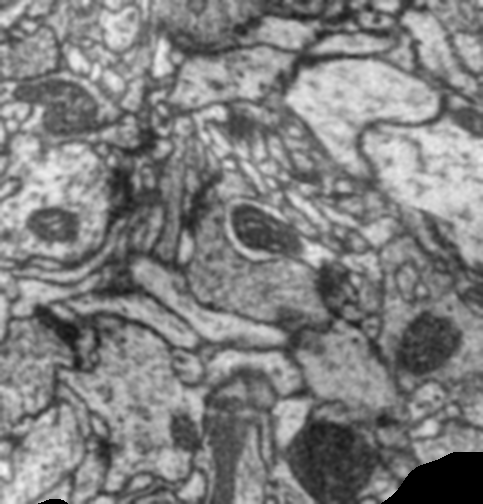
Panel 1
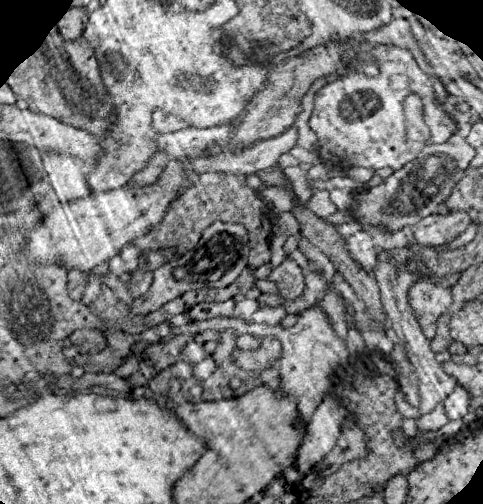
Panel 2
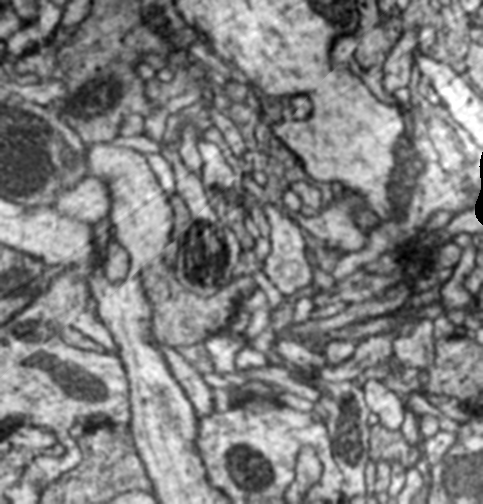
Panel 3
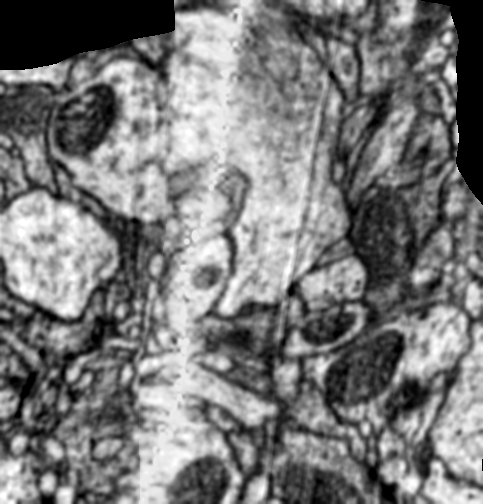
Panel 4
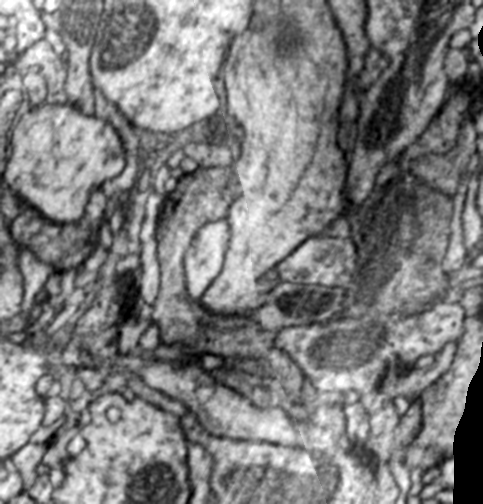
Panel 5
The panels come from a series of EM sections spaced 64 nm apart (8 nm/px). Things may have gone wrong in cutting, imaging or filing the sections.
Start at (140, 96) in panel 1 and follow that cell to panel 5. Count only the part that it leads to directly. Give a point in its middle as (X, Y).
(91, 378)

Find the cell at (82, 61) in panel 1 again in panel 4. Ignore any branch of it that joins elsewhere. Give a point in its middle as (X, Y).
(48, 483)

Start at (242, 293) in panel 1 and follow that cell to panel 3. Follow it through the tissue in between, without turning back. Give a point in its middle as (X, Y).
(178, 321)

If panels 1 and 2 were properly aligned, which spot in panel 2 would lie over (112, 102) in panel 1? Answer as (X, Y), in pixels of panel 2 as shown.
(369, 235)

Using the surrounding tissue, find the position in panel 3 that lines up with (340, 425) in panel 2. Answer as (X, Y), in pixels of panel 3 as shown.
(415, 189)

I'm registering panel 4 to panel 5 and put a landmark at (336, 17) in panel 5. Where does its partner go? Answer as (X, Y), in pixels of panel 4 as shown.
(335, 79)

